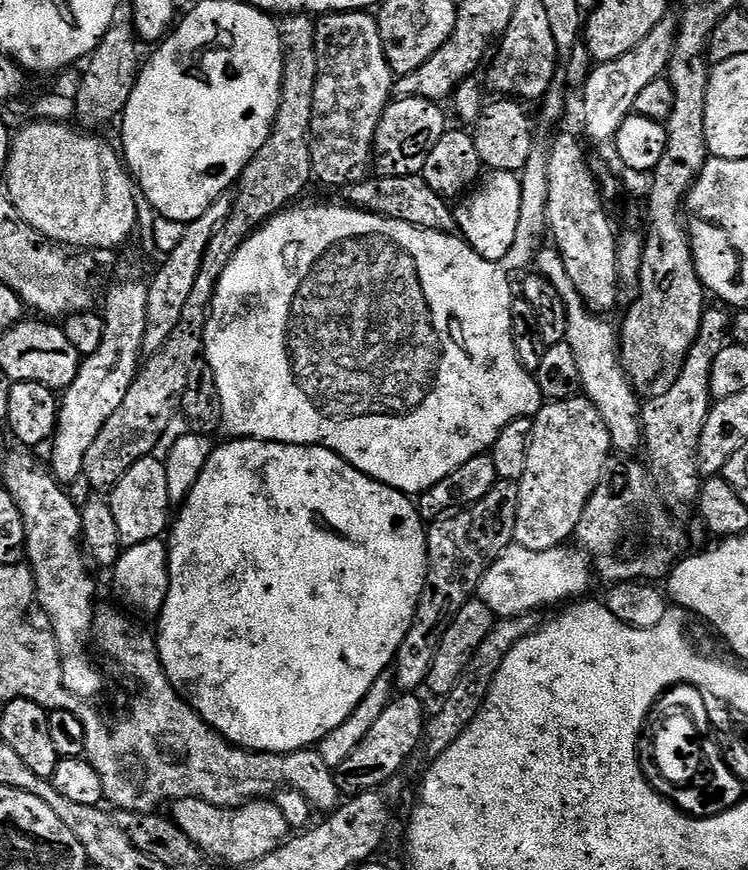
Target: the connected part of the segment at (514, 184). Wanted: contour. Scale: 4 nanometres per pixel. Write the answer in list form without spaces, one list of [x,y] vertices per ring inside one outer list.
[[[492,172],[489,177],[471,195],[457,203],[461,204],[456,208],[456,224],[460,227],[459,235],[478,255],[498,261],[514,246],[522,207],[522,186],[521,177],[514,172]]]

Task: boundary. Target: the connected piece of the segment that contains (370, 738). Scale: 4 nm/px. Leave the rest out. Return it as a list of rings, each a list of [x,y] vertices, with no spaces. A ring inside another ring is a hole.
[[[401,693],[397,695],[386,710],[378,716],[378,720],[371,724],[369,733],[354,748],[353,754],[347,760],[345,769],[352,771],[354,775],[364,774],[360,782],[362,787],[372,788],[381,786],[391,777],[397,775],[405,762],[405,756],[412,753],[416,746],[421,743],[426,715],[424,716],[424,706],[419,695],[415,693]]]

